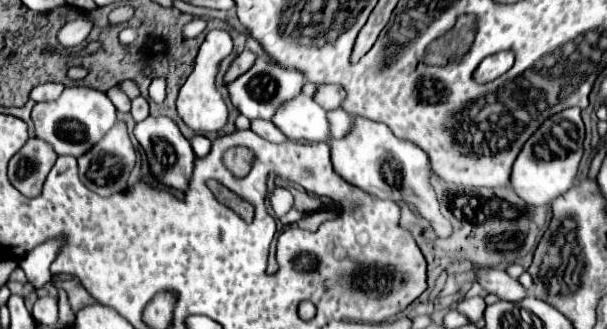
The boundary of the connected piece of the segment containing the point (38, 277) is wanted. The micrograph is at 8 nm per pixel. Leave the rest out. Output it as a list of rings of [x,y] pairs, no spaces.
[[[60,239],[58,241],[46,241],[20,259],[20,269],[24,271],[27,281],[35,289],[42,288],[51,280],[50,263],[54,261],[60,245],[62,245]]]

